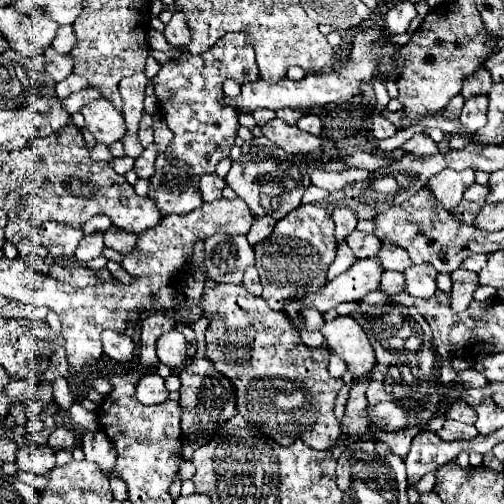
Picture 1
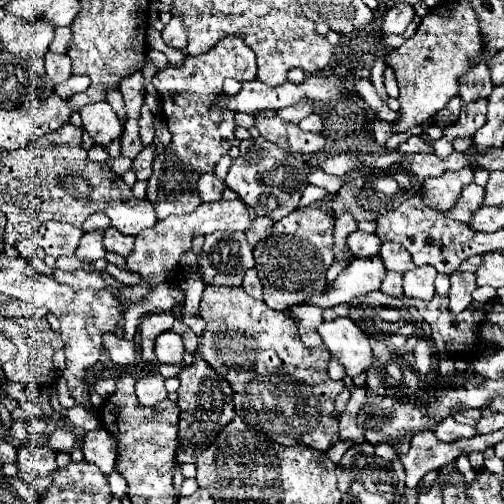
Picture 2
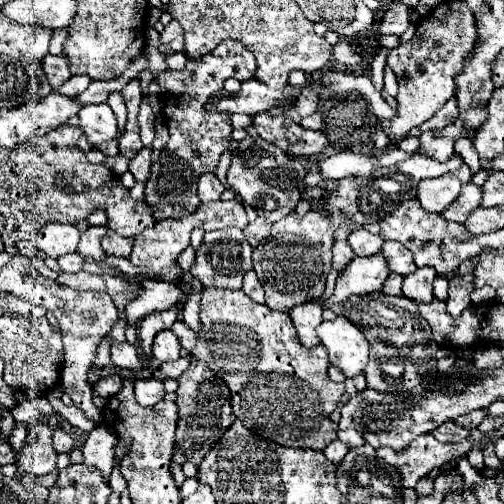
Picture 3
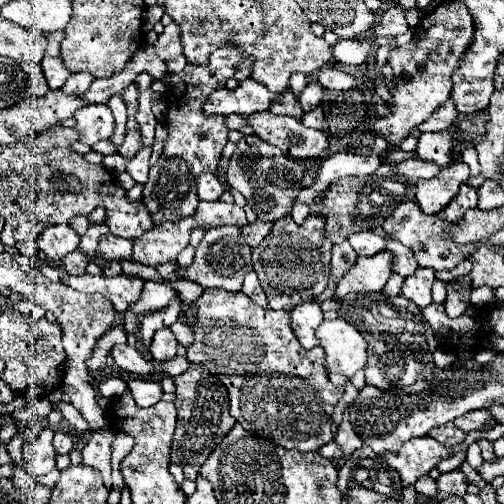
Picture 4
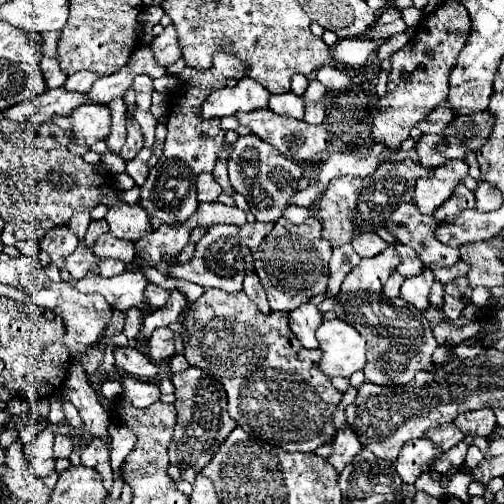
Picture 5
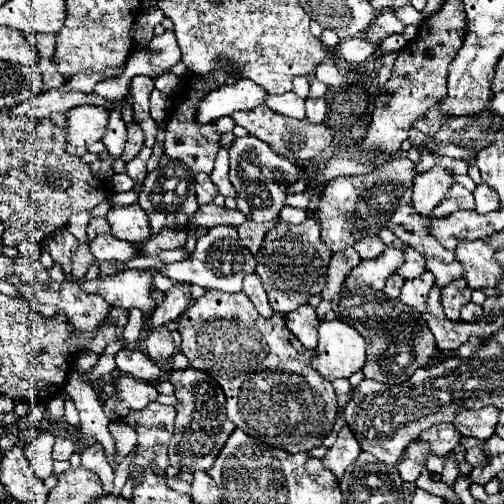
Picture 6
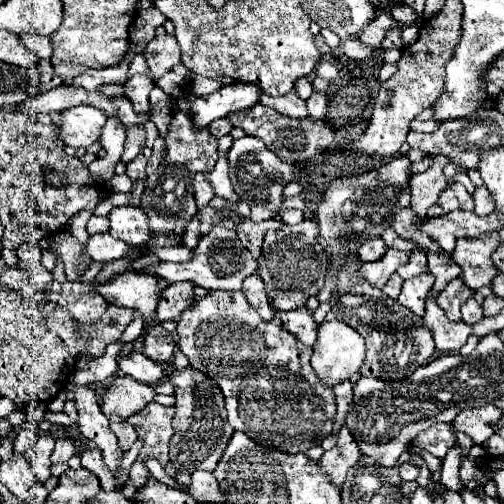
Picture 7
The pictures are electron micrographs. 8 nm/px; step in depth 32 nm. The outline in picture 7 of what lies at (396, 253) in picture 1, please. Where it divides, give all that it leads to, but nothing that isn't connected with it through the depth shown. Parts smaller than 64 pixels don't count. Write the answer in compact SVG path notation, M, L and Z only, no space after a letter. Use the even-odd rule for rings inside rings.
M412 252L410 254L410 262L406 266L398 268L398 274L406 280L406 278L414 278L418 274L428 274L428 260L424 252Z

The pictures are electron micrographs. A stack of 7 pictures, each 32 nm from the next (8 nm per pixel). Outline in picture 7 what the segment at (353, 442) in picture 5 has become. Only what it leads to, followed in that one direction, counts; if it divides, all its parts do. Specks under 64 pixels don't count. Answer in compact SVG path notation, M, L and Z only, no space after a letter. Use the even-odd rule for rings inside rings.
M338 434L338 440L332 450L324 452L318 460L320 470L330 476L330 482L342 490L342 484L346 480L346 472L358 462L360 450L356 448L356 442L350 434Z

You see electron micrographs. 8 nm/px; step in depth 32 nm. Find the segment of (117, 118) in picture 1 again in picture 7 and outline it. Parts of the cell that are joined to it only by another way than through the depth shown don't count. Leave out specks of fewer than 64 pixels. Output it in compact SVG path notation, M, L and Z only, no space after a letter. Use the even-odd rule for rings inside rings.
M76 106L60 112L58 136L66 146L88 148L98 142L106 116L92 106Z

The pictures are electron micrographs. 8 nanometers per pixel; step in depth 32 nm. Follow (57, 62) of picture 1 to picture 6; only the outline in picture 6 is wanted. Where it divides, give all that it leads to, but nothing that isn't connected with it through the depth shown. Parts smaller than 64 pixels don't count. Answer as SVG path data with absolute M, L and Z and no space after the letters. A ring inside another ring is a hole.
M44 58L38 62L38 70L42 74L42 82L44 82L44 90L52 90L52 88L60 88L64 84L64 78L56 72L56 66L52 64L52 60Z

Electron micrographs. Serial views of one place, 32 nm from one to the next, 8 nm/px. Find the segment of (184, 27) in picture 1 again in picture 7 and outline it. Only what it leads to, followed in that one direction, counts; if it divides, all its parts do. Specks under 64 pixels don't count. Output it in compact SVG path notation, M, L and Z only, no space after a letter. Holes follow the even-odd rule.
M154 36L152 42L144 50L146 64L150 68L148 78L156 84L166 72L170 72L176 64L180 64L180 46L174 36Z

